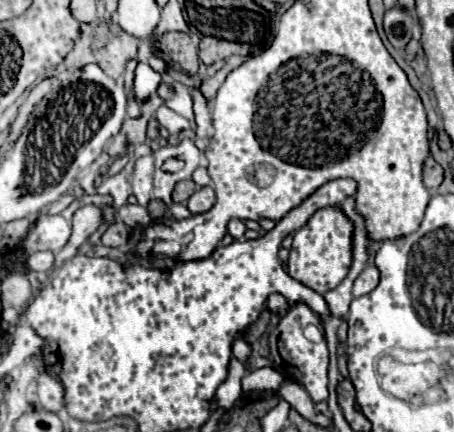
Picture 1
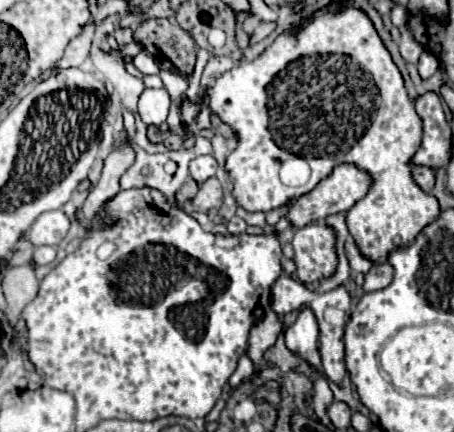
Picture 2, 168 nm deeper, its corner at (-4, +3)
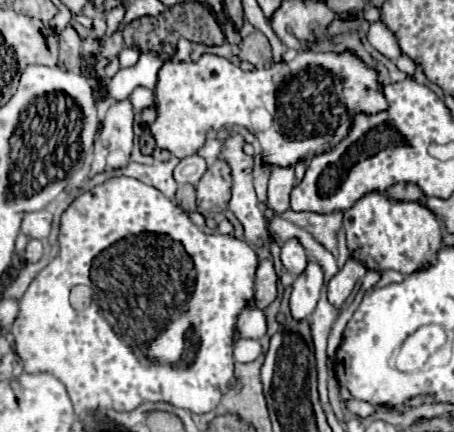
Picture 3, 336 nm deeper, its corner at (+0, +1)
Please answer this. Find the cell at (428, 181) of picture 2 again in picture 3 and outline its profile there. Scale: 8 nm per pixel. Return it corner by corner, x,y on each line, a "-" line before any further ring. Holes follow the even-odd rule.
396,184
396,186
390,186
384,196
388,200
400,200
400,202
416,202
416,200
426,200
424,194
420,194
420,188
418,186
412,186
412,184

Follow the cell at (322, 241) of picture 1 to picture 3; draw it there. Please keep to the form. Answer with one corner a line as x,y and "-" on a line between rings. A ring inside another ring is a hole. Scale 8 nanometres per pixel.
288,240
282,244
282,252
280,252
280,258
282,258
282,264
288,272
292,274
302,274
306,264
308,264
308,258
304,254
304,248
298,240

